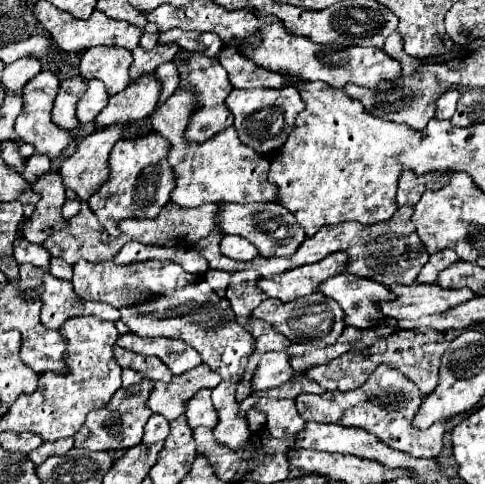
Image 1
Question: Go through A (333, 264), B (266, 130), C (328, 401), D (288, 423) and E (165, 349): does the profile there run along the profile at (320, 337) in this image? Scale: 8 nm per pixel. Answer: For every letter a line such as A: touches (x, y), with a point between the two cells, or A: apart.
A: touches (291, 301)
B: apart
C: apart
D: apart
E: apart

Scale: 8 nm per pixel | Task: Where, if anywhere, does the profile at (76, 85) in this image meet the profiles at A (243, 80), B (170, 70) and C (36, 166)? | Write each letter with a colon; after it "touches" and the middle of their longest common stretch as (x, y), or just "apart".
A: apart
B: apart
C: apart

